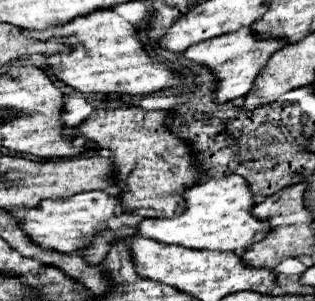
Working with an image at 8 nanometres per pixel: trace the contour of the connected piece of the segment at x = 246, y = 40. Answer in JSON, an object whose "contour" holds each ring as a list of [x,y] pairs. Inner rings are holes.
{"contour":[[[240,28],[236,32],[230,32],[230,34],[212,38],[212,40],[204,40],[204,42],[192,44],[190,48],[186,48],[182,52],[182,56],[188,58],[188,60],[192,60],[192,62],[196,62],[196,64],[200,64],[200,66],[206,66],[214,74],[214,78],[218,82],[216,98],[214,100],[216,100],[216,104],[224,104],[224,102],[230,102],[234,98],[246,96],[248,90],[254,84],[254,78],[262,70],[262,66],[284,44],[286,42],[282,42],[282,40],[258,40],[250,32],[250,28]]]}

